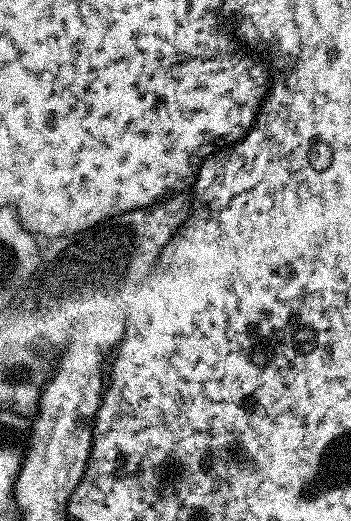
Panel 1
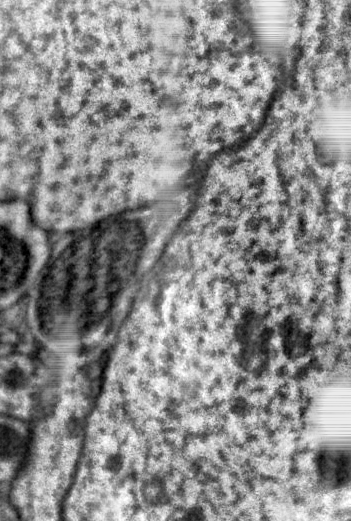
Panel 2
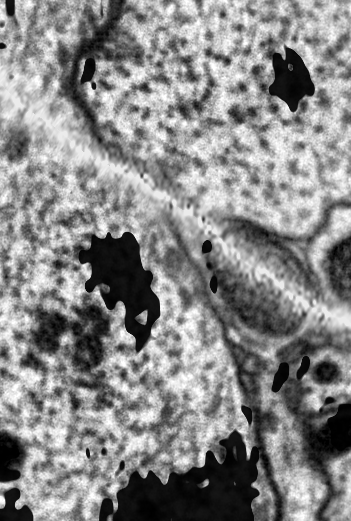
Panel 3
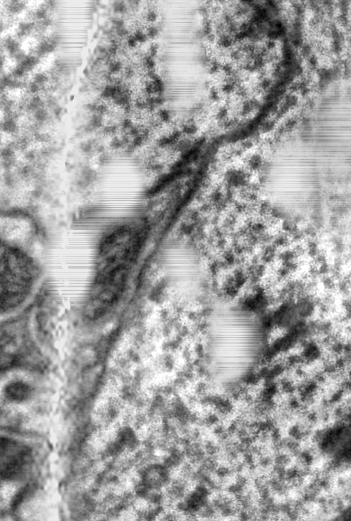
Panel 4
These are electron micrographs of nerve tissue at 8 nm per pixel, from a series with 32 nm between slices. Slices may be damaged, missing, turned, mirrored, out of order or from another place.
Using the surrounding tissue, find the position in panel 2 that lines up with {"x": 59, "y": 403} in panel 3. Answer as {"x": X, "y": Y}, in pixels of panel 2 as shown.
{"x": 283, "y": 408}

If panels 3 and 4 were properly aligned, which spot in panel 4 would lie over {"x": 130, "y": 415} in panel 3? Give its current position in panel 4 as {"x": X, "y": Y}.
{"x": 214, "y": 406}

